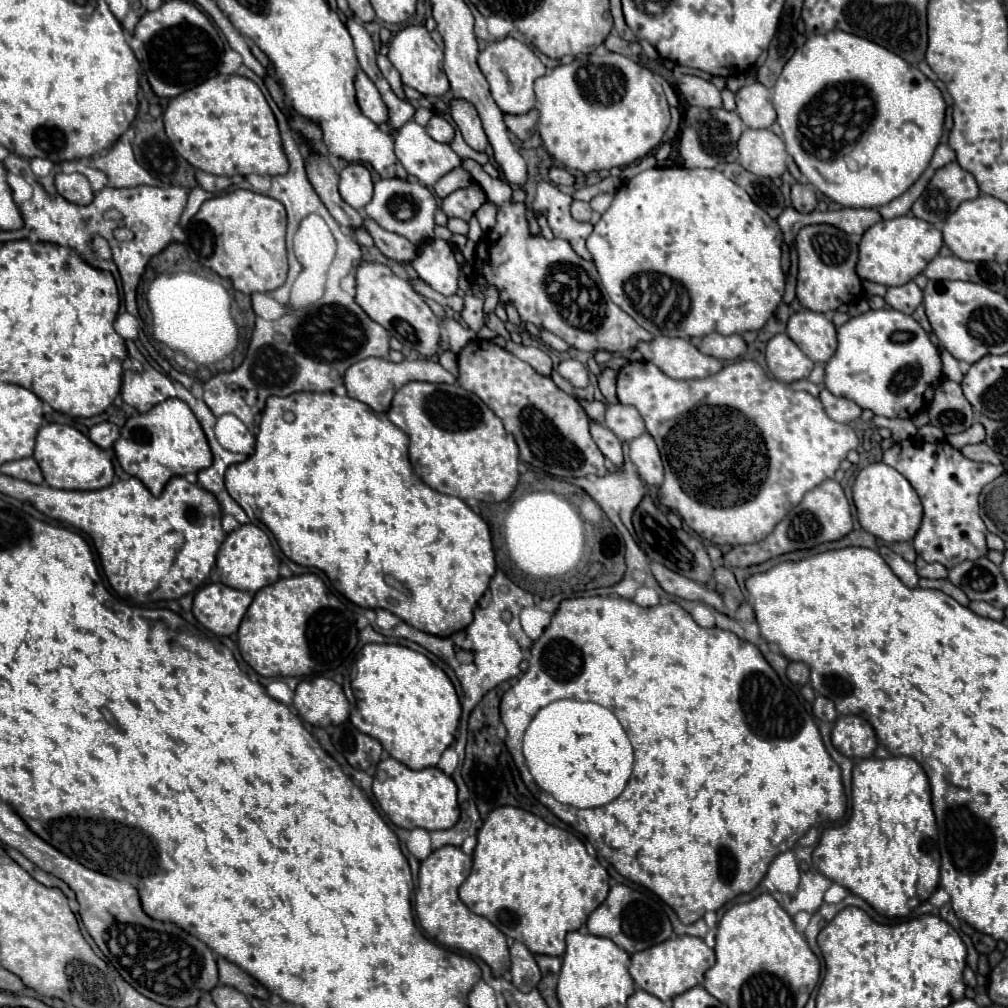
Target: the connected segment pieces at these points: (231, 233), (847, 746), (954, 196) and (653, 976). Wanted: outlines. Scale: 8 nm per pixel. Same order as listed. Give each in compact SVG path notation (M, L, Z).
M234 189L202 203L200 211L188 223L186 249L192 261L198 261L220 277L230 279L242 293L274 291L286 281L286 211L280 201L248 189Z
M842 715L832 729L834 747L850 759L866 759L878 747L876 731L858 715Z
M956 163L940 167L930 179L926 191L912 205L912 213L942 229L946 217L956 211L962 201L978 197L974 177Z
M672 935L668 941L660 945L634 953L630 961L630 975L640 989L648 991L650 995L656 995L662 1001L670 1001L672 997L700 985L704 981L706 969L710 969L712 965L714 965L714 951L700 937Z

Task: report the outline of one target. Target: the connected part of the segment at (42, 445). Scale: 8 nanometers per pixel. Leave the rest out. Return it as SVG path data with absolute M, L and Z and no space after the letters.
M48 423L48 425L40 427L38 435L36 435L36 447L34 447L32 457L40 465L46 483L54 489L94 491L94 489L108 487L114 479L114 465L104 455L104 451L70 425Z

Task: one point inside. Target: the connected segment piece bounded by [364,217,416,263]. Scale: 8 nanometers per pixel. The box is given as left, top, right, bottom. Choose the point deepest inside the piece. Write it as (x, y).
(392, 245)

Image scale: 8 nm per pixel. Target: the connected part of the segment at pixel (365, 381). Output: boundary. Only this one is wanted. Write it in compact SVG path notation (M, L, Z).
M368 357L362 359L354 365L350 365L344 373L344 387L348 391L348 395L352 399L358 399L366 405L370 405L374 411L384 413L390 407L390 401L394 397L394 393L406 385L408 381L428 381L428 383L456 383L456 377L452 373L448 373L440 363L430 361L430 359L416 359L416 361L400 361L400 363L392 363L388 359L382 357Z

